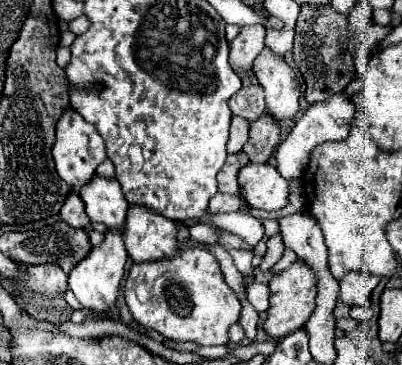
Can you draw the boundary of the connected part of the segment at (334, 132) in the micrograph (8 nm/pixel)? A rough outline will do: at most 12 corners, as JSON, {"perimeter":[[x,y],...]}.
{"perimeter":[[346,92],[312,104],[277,148],[282,178],[300,178],[310,152],[350,134]]}

